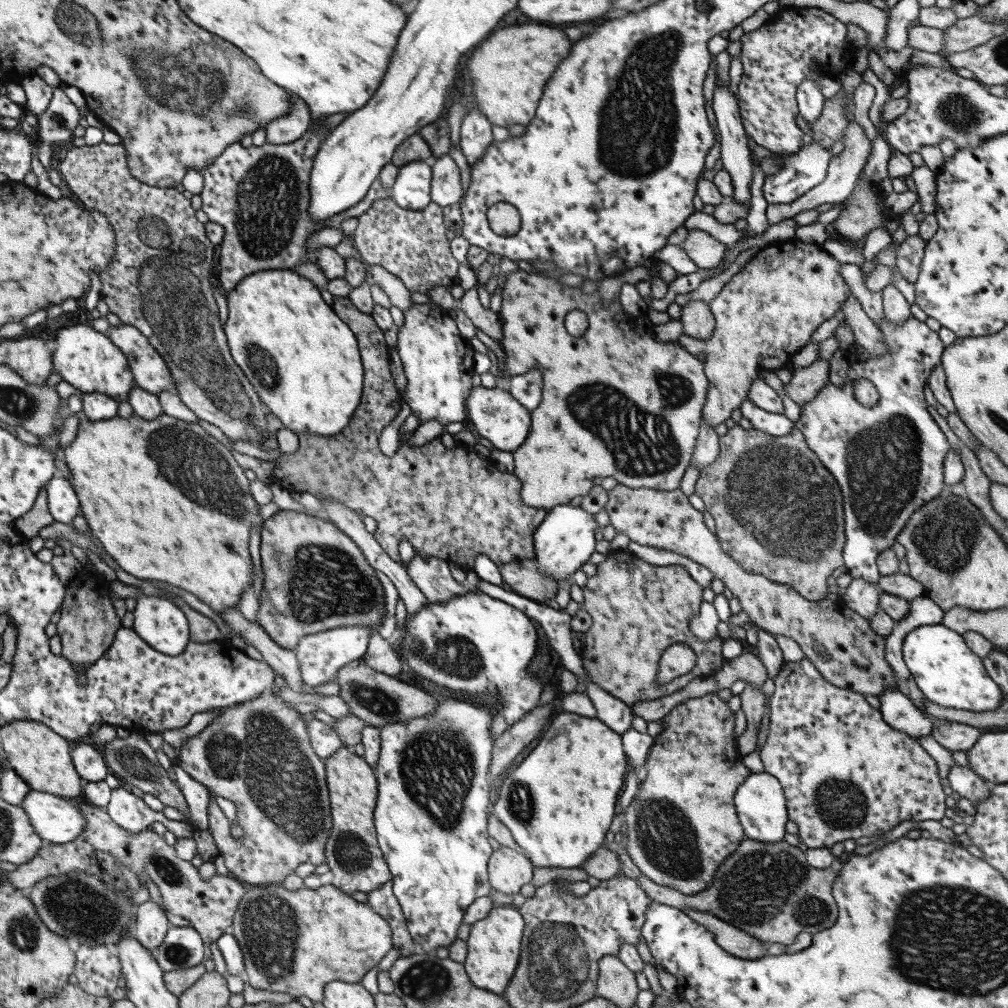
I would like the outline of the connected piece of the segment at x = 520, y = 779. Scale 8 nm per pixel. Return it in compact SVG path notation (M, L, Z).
M569 712L557 714L521 766L503 778L491 812L511 832L517 850L529 858L533 868L581 868L605 846L605 832L613 822L615 800L627 776L627 756L619 738L597 718L583 718Z

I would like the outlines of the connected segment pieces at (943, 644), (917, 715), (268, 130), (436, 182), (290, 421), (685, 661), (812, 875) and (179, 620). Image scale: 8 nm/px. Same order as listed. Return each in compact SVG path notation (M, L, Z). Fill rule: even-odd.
M943 624L911 630L903 640L903 660L923 696L939 706L969 712L993 712L1001 704L1001 690L985 670L983 658L967 648L961 634Z
M887 690L879 696L879 704L881 720L889 728L905 734L915 742L921 738L933 738L933 720L915 708L903 690Z
M293 96L291 114L277 118L275 122L265 126L265 144L273 144L273 146L291 144L307 132L309 124L311 124L311 118L309 118L307 104L301 98Z
M447 154L431 162L431 202L441 208L451 206L463 198L461 172L455 160Z
M265 270L265 272L257 272L257 274L249 274L245 276L245 280L241 280L237 284L237 288L233 288L233 292L227 294L227 322L223 326L225 336L227 336L227 344L229 344L229 352L231 358L235 362L235 366L241 370L241 374L245 376L245 380L253 386L253 390L257 392L259 400L263 402L263 406L267 408L267 412L271 412L281 424L283 428L291 430L293 434L301 436L335 436L339 434L343 428L347 428L353 412L357 412L357 406L361 404L361 396L363 396L363 366L361 366L361 354L359 354L359 344L355 340L355 334L349 330L349 326L345 322L341 322L339 316L333 314L333 308L329 308L323 298L321 292L305 278L289 272L289 270Z
M671 644L657 662L657 684L665 684L671 682L673 678L679 678L687 672L691 672L691 668L697 664L697 656L695 652L685 646L685 644Z
M741 840L737 850L723 860L723 864L715 870L711 878L711 886L695 892L695 894L681 894L673 888L655 884L647 876L639 876L637 882L651 896L653 902L667 904L679 910L699 910L705 914L713 914L719 920L741 928L743 932L755 936L761 942L781 942L791 946L799 932L809 932L815 936L821 930L827 930L837 920L837 904L831 894L833 880L837 878L841 864L849 858L845 852L841 858L825 868L817 870L811 868L801 854L799 848L789 846L787 842L777 844L761 844L755 840Z
M139 594L135 598L133 626L131 630L149 644L155 652L165 656L177 656L185 650L189 640L189 622L185 614L177 608L177 604Z

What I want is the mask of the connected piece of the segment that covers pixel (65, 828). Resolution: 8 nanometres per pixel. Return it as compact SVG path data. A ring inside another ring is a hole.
M31 790L19 806L25 810L31 826L45 844L69 844L85 830L85 818L79 806L69 798Z

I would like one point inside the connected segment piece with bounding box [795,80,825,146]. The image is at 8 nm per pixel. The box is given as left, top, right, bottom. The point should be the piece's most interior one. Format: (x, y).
(810, 103)

